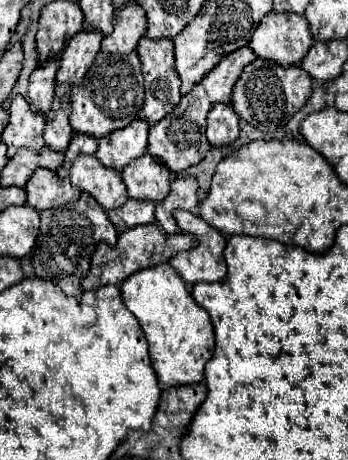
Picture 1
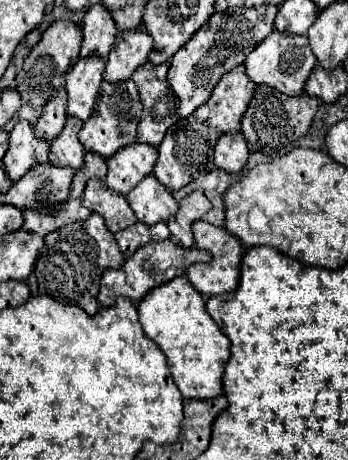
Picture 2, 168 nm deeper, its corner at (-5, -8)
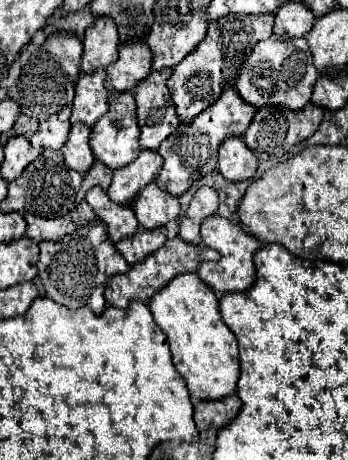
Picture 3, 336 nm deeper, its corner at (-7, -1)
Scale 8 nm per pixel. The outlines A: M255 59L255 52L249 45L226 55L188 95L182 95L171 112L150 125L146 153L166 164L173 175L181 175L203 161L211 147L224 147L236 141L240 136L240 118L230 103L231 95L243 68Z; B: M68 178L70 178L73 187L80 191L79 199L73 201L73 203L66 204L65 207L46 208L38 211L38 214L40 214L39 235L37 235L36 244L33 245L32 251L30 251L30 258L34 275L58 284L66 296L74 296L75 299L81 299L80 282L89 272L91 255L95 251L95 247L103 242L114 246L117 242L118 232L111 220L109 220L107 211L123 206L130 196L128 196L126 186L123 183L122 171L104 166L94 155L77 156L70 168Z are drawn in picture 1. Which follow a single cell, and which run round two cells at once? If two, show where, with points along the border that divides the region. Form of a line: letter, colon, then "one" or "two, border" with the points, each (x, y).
A: two, border (229, 103), (215, 103), (207, 112), (205, 135), (212, 146)
B: two, border (80, 191), (87, 192), (106, 211)

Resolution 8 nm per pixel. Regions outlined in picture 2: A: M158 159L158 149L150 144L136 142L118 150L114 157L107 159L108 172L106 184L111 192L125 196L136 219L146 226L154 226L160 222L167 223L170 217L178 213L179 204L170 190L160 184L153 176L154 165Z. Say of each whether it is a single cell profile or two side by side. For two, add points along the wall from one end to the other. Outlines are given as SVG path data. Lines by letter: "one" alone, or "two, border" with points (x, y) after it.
A: two, border (152, 175), (146, 175), (125, 196)

